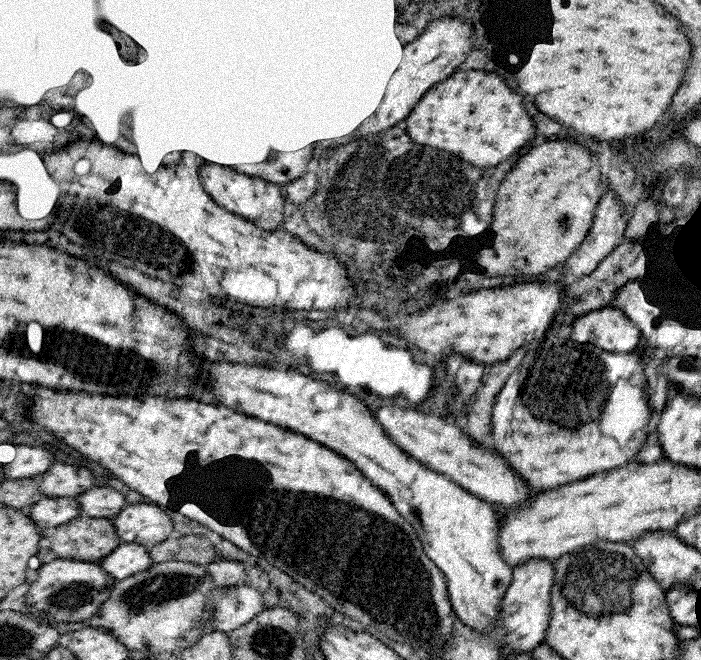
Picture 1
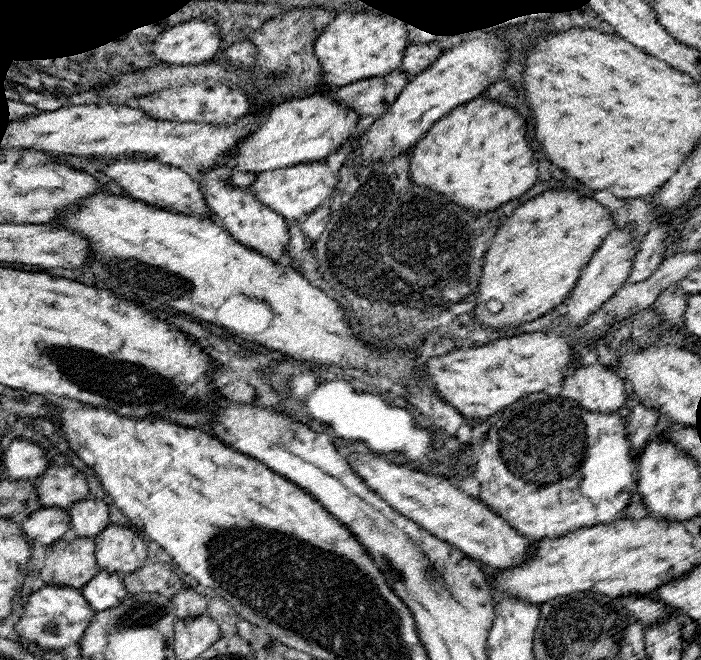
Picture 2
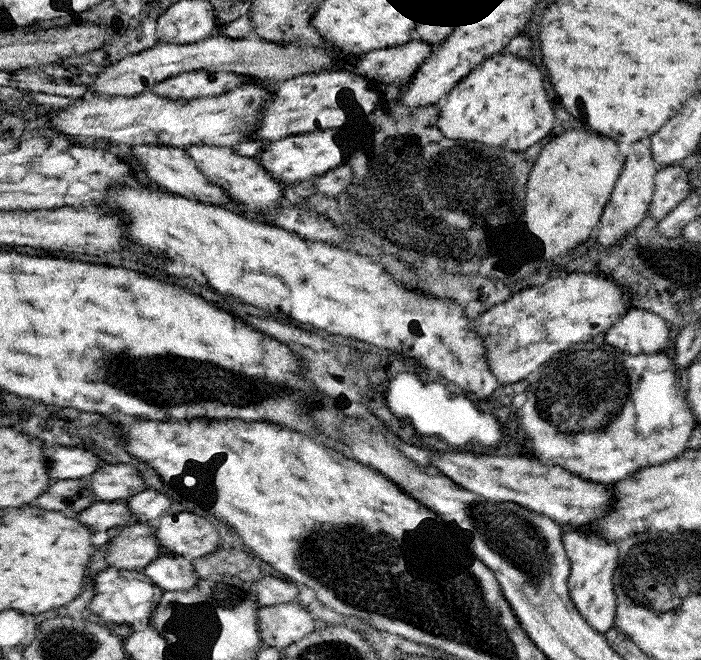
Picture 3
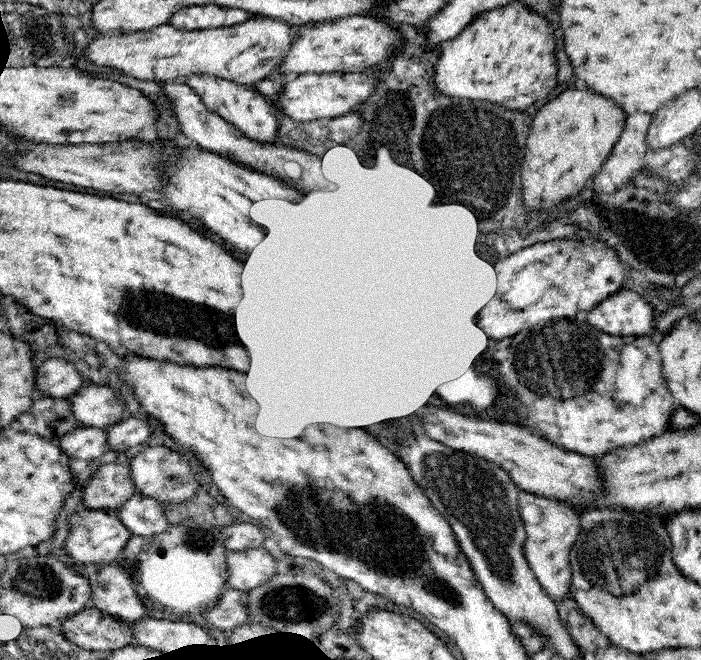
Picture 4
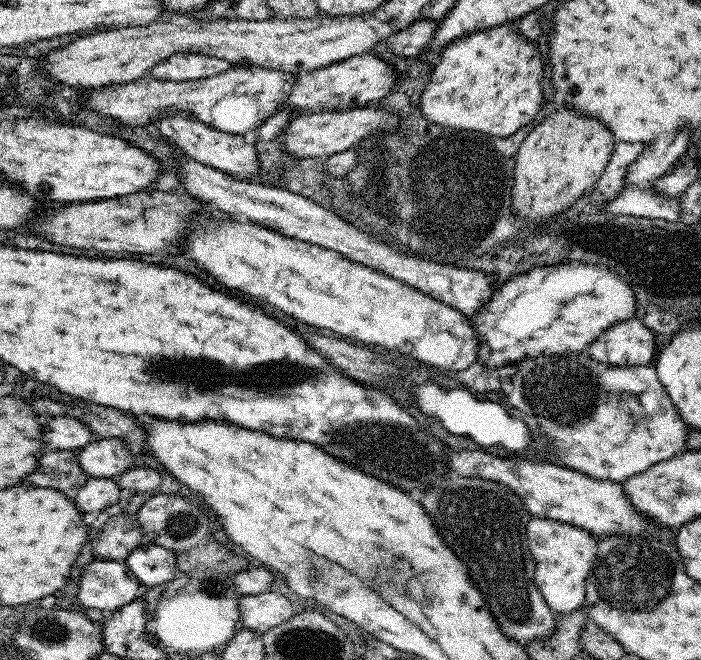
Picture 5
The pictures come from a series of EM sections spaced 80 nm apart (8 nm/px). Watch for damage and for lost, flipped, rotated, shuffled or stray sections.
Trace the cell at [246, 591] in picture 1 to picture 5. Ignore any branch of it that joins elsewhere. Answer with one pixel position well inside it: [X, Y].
[261, 613]

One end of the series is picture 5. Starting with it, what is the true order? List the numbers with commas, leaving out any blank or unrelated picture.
5, 4, 3, 2, 1

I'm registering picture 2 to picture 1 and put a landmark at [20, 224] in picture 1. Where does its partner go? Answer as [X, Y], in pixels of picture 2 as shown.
[27, 259]

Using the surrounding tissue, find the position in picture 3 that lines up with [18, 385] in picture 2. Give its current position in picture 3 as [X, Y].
[44, 398]

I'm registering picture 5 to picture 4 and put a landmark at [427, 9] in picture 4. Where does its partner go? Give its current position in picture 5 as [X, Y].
[406, 42]

